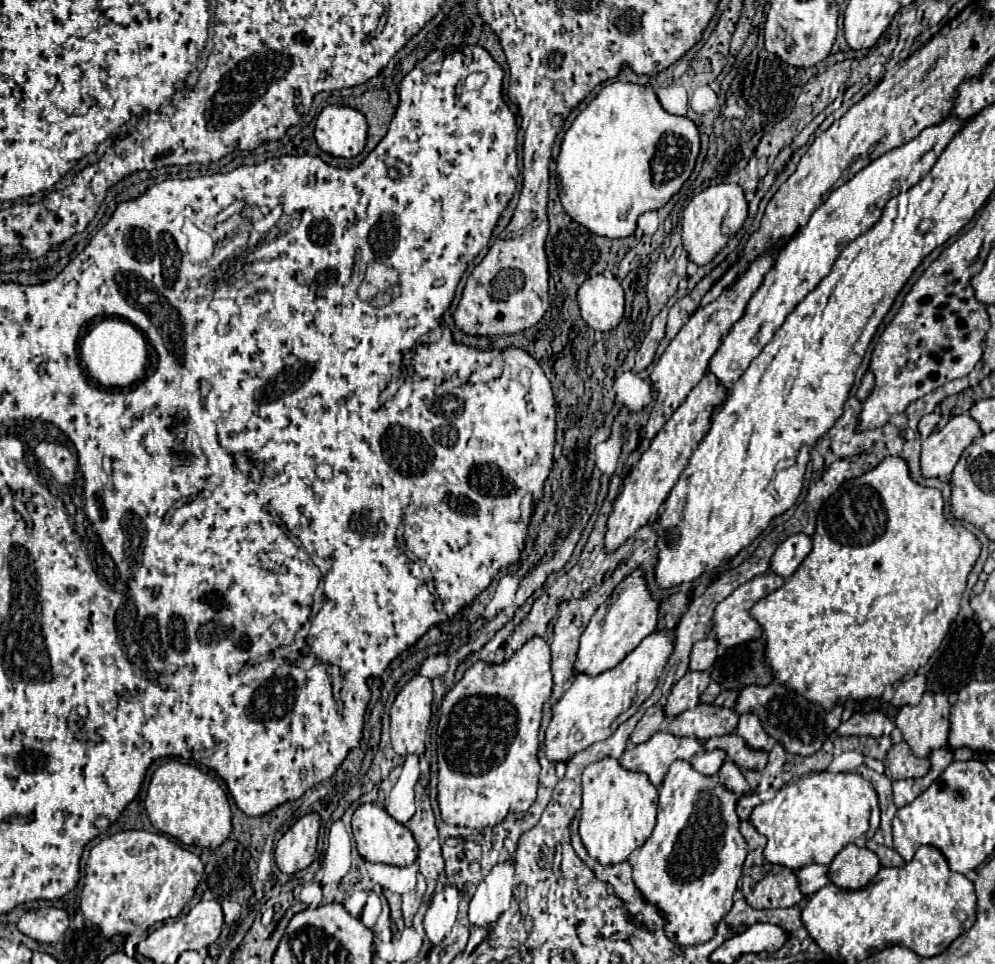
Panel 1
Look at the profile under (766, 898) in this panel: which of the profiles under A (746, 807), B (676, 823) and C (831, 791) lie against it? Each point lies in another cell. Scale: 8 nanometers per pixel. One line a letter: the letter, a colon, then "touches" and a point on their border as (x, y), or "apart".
A: apart
B: touches (739, 882)
C: touches (780, 864)

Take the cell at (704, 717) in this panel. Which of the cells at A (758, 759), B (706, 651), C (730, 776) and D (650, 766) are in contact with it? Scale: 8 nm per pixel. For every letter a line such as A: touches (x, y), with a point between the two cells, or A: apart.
A: touches (719, 735)
B: apart
C: apart
D: touches (683, 736)

